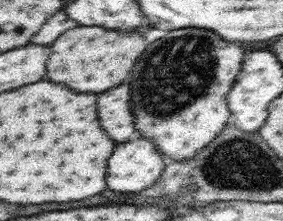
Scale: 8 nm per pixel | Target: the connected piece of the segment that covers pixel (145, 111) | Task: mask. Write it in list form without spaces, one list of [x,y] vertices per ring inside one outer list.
[[[187,27],[171,30],[166,35],[147,44],[147,50],[131,70],[131,106],[135,116],[135,128],[159,149],[164,156],[173,160],[189,160],[205,148],[231,121],[227,92],[241,70],[243,48],[235,42],[225,42],[209,30]]]

